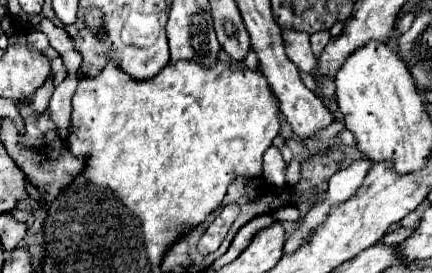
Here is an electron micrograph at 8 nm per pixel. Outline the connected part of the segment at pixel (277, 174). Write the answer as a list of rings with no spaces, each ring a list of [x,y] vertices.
[[[271,146],[267,152],[265,152],[265,162],[263,162],[263,178],[277,186],[277,188],[283,188],[285,186],[285,162],[281,158],[281,152],[279,148]]]

